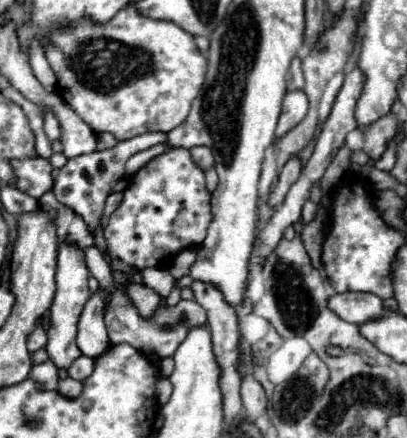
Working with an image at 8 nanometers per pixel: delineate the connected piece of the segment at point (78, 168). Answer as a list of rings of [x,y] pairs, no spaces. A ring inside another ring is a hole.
[[[150,132],[150,134],[142,134],[142,136],[134,136],[126,142],[118,142],[114,148],[110,150],[102,150],[102,152],[92,152],[92,154],[86,154],[86,156],[78,156],[78,158],[72,158],[66,162],[66,166],[60,168],[60,174],[54,182],[54,194],[58,198],[60,204],[72,208],[76,214],[80,214],[84,218],[84,222],[88,224],[90,232],[94,234],[96,228],[98,228],[98,222],[100,222],[100,216],[104,212],[104,202],[106,202],[106,196],[116,188],[116,184],[124,178],[124,164],[126,160],[140,152],[140,150],[146,150],[154,144],[160,144],[164,142],[166,136],[162,132]]]

